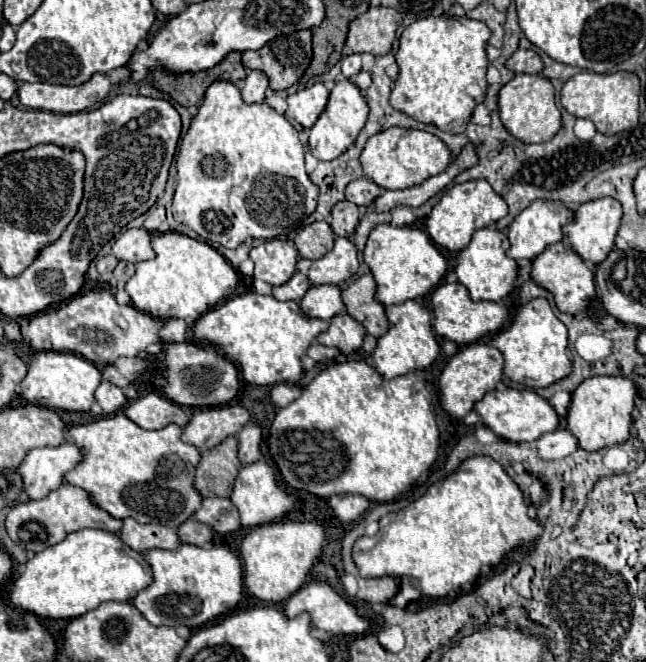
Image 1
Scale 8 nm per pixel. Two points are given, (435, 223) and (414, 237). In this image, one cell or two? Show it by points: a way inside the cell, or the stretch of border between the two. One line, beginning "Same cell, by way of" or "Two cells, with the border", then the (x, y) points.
Two cells, with the border (421, 226), (428, 233), (428, 236), (433, 240), (433, 243), (437, 245), (439, 249), (442, 250)

